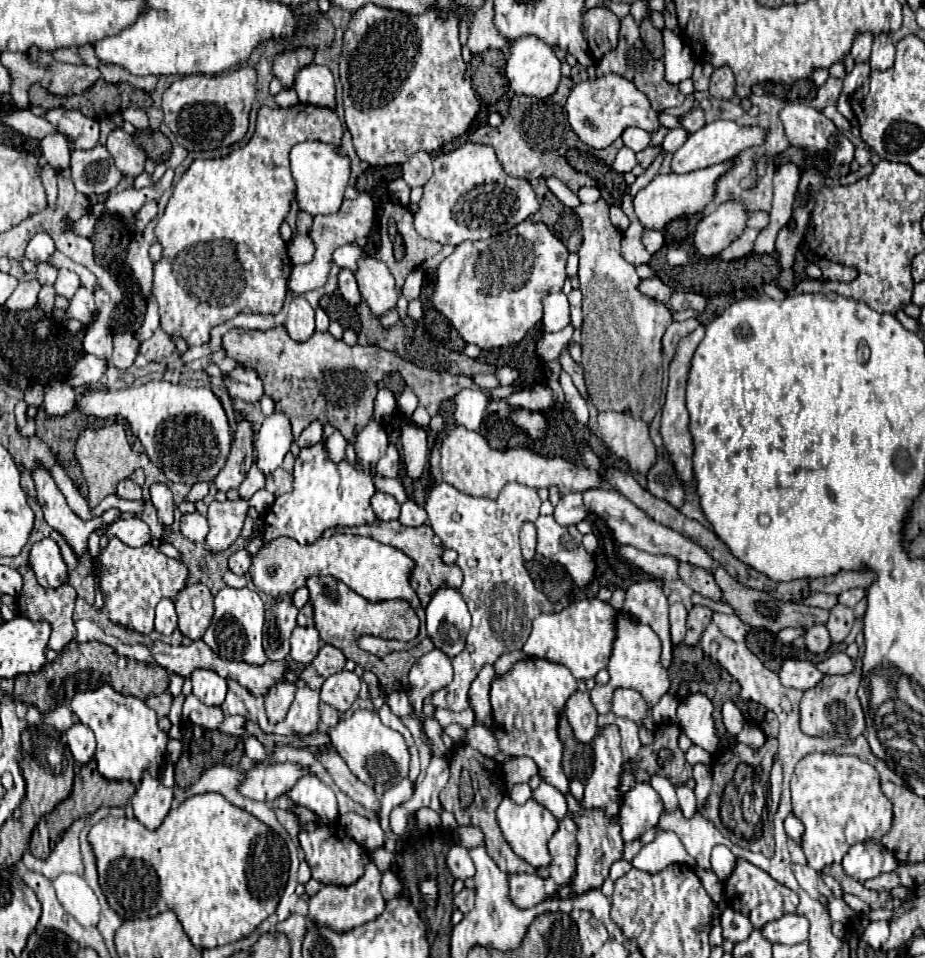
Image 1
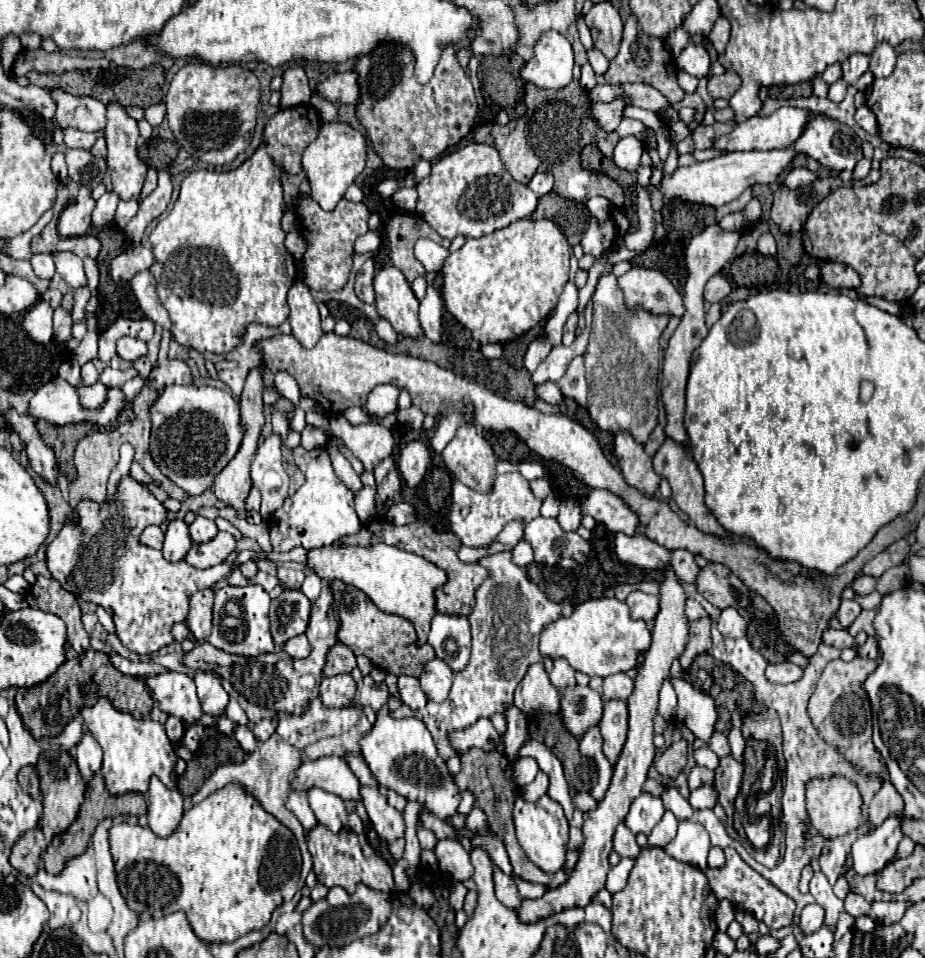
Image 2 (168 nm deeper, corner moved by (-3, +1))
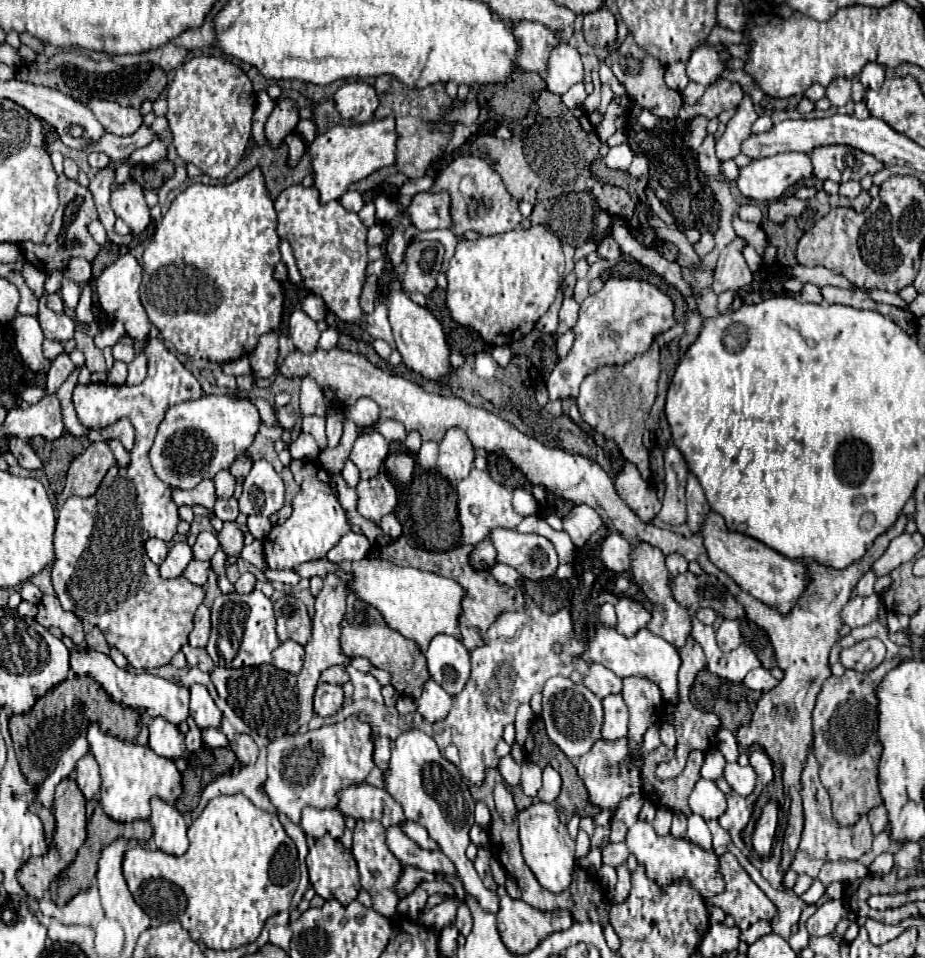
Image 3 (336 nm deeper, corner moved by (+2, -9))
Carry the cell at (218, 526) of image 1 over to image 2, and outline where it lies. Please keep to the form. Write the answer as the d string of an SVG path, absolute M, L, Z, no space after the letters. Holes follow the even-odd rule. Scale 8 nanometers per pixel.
M218 531L218 535L208 543L192 543L184 561L196 569L208 569L222 563L234 549L236 549L234 535Z

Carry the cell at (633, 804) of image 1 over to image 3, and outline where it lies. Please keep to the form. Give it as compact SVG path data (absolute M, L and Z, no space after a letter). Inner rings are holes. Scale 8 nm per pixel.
M637 821L629 829L625 843L627 843L629 851L637 857L637 861L645 867L647 877L651 881L655 881L661 891L669 883L679 881L679 879L683 879L685 885L691 885L693 889L697 889L703 899L715 897L715 895L725 891L725 881L723 881L723 875L719 873L719 857L713 851L709 853L703 847L699 847L699 845L695 845L691 841L685 841L685 839L677 841L673 835L659 837L651 829L651 823L647 823L647 821Z

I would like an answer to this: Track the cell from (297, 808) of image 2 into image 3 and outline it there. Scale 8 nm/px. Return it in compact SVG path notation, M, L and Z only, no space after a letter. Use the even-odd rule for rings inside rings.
M363 713L347 717L341 723L323 725L321 729L283 735L267 745L267 781L265 793L275 809L299 825L305 807L337 809L337 793L349 785L365 783L375 767L373 763L373 729Z

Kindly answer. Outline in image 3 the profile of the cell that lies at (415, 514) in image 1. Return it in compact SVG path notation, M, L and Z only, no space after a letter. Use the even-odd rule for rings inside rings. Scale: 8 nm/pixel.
M391 513L391 515L385 515L381 521L379 521L379 527L387 533L387 535L391 535L393 539L397 539L399 535L401 535L401 523L397 521L397 517Z

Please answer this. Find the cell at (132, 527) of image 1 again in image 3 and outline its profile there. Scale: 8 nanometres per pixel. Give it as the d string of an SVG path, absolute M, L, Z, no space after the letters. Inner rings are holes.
M149 539L149 541L145 543L145 551L147 551L147 555L149 555L149 559L151 559L153 563L161 565L161 563L165 561L169 549L167 549L167 543L165 543L165 541L161 541L161 539Z

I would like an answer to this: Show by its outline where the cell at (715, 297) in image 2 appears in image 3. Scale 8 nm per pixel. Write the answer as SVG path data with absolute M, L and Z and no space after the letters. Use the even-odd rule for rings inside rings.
M735 237L719 255L715 275L713 275L713 291L723 293L727 289L741 289L751 283L751 271L745 263L741 249L747 245L743 237Z

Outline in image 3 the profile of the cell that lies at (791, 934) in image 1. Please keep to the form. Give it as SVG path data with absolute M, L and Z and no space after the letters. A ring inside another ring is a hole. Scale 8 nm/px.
M827 901L805 923L809 935L831 935L837 923L849 913L847 901Z

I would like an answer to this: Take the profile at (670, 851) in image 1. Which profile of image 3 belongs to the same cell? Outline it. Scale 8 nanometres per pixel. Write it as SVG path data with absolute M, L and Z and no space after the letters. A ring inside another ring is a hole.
M657 809L657 815L653 819L653 829L657 835L669 835L669 827L671 827L671 819L673 819L673 813L671 809Z

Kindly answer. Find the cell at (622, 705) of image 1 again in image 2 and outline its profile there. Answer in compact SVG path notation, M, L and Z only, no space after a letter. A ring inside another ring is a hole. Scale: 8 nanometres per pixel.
M616 673L604 679L604 699L626 701L634 691L634 681L626 673Z

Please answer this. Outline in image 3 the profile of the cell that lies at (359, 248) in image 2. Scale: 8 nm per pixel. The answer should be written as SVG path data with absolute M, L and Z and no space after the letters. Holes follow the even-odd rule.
M375 223L371 229L369 229L369 235L367 235L367 245L373 247L373 245L381 245L385 241L385 231L381 227L381 223Z

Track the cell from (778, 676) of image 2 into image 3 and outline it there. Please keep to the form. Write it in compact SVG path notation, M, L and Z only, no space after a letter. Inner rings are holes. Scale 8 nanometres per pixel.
M759 667L759 669L751 669L745 679L743 679L745 687L749 689L755 689L755 691L769 691L777 685L777 679L771 677L771 673L765 669L765 667Z

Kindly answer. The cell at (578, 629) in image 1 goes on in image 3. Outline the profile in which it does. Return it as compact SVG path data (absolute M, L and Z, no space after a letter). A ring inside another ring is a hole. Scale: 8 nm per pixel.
M597 625L593 631L585 631L585 635L591 637L587 641L587 649L583 653L583 657L589 663L593 663L593 661L601 663L619 677L645 677L659 685L665 701L675 703L677 671L681 667L681 657L679 657L679 651L671 643L667 643L663 637L655 637L647 629L641 629L633 637L623 637L617 633L617 629Z

